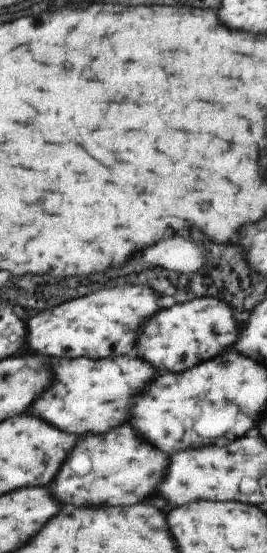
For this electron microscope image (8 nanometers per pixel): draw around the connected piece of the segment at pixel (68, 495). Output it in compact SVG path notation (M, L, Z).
M124 424L108 434L84 436L62 464L52 492L62 504L128 506L142 502L146 496L156 492L156 486L166 476L166 464L166 452L142 440L130 424Z

